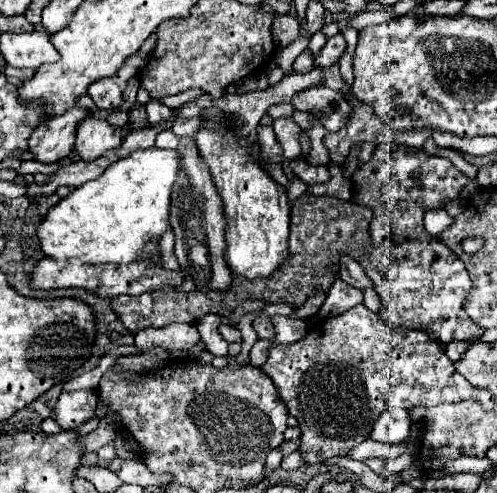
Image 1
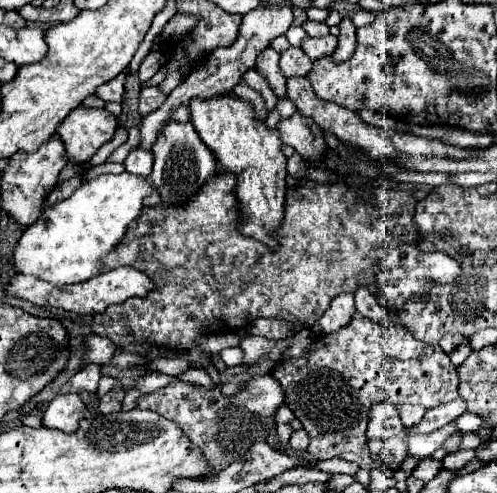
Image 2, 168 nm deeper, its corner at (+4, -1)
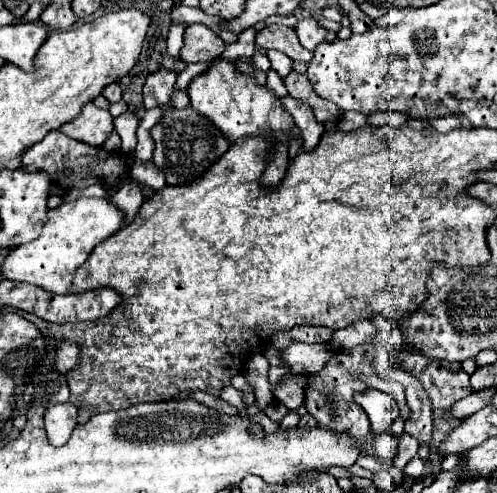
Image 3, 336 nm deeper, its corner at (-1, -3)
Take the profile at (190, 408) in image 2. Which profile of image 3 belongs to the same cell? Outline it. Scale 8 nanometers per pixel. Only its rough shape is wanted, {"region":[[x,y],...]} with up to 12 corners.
{"region":[[285,376],[275,400],[297,410],[305,402],[309,376]]}

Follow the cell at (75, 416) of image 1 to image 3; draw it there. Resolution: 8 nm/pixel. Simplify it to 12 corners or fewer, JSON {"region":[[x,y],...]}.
{"region":[[51,406],[45,434],[51,446],[63,446],[77,426],[77,408]]}

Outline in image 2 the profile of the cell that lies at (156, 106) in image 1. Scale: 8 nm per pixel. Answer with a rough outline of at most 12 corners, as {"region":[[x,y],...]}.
{"region":[[142,88],[140,114],[148,116],[164,104],[158,88]]}

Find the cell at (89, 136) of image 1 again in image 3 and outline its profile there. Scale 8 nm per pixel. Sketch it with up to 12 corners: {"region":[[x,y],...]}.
{"region":[[89,102],[59,130],[73,140],[101,146],[113,116]]}

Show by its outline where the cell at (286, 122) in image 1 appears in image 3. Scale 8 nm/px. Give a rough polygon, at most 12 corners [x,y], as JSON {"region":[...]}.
{"region":[[275,70],[267,72],[267,88],[279,98],[287,94],[281,76]]}

